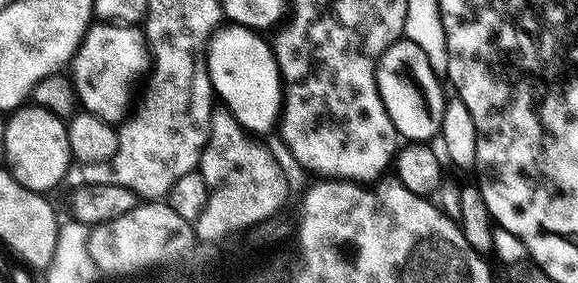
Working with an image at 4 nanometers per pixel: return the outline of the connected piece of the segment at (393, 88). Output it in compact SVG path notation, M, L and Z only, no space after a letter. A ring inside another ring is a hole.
M403 37L390 46L378 62L376 81L380 89L380 97L384 101L384 109L388 113L388 117L392 117L392 125L397 129L399 136L403 140L426 143L439 138L448 95L447 92L442 92L443 80L432 69L432 65L428 65L428 57L424 57L424 53L420 50L420 45L416 45Z

